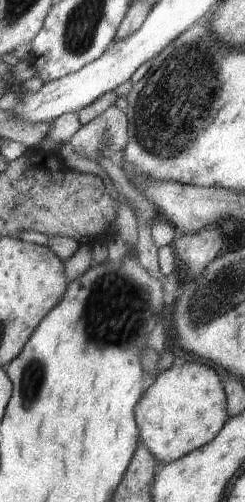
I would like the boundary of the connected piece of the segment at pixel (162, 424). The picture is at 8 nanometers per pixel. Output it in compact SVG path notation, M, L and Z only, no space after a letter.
M185 362L179 366L160 372L157 380L145 390L142 398L135 406L135 419L139 430L140 442L147 446L147 450L159 460L159 463L168 464L209 444L220 434L228 420L227 394L219 375L211 366L199 362Z

